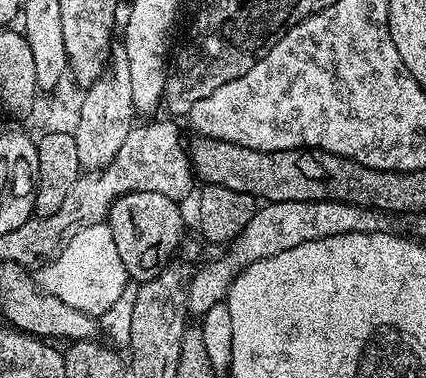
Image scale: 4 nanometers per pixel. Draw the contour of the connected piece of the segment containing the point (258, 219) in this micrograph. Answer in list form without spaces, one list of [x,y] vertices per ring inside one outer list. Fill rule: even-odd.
[[[309,200],[308,202],[276,202],[263,203],[255,211],[252,222],[244,226],[237,240],[229,245],[227,256],[219,260],[210,260],[202,269],[195,271],[190,277],[186,310],[191,317],[201,318],[212,306],[225,301],[230,295],[230,287],[239,272],[248,264],[254,264],[264,258],[272,258],[276,254],[284,254],[284,250],[292,250],[292,246],[304,246],[304,242],[312,242],[320,238],[332,238],[336,234],[356,234],[357,232],[393,232],[401,233],[403,217],[388,212],[377,212],[375,208],[361,208],[359,204],[345,204],[335,200]]]

